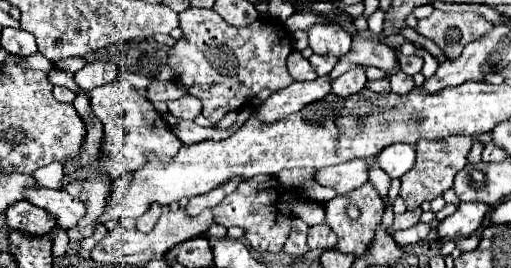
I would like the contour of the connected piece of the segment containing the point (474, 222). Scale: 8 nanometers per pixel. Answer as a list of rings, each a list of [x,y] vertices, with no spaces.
[[[460,203],[456,213],[452,213],[450,217],[446,217],[440,223],[440,227],[438,227],[440,237],[456,239],[456,235],[474,233],[482,225],[486,211],[488,211],[486,203]]]

